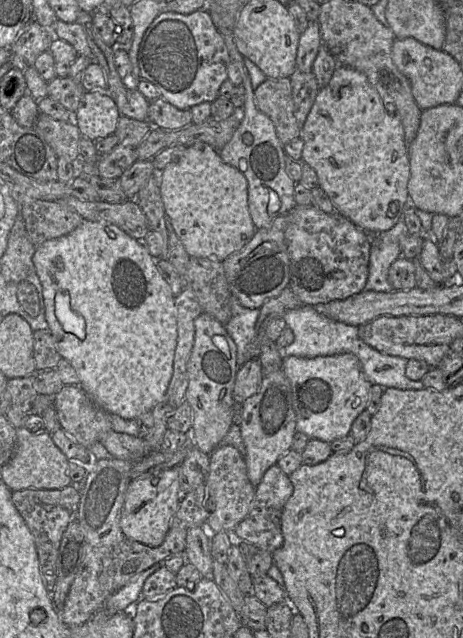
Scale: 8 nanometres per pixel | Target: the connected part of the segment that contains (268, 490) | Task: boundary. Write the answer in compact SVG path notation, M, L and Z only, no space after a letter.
M277 465L268 468L260 483L255 487L255 497L248 515L232 532L236 541L253 544L270 554L279 549L284 540L281 530L281 516L292 493L293 485L289 477Z

